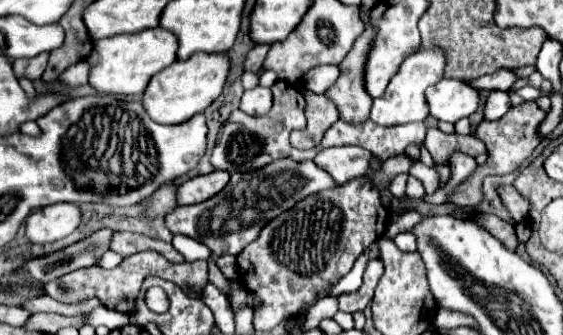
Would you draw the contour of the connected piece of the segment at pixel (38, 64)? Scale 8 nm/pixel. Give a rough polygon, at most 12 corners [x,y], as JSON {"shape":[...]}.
{"shape":[[49,54],[25,60],[27,66],[19,76],[39,80],[45,72]]}

